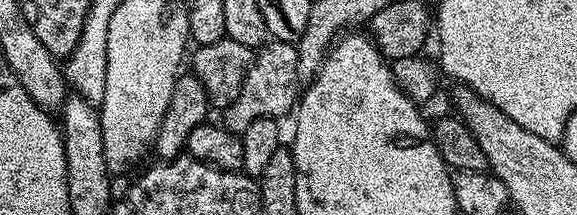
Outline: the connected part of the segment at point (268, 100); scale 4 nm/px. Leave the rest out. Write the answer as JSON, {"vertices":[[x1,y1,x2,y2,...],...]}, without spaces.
{"vertices":[[271,41,252,58,251,68,239,90,239,96,222,112,222,122,236,133,241,133,258,119,278,120,296,106,301,95,298,75,298,49,293,43]]}

